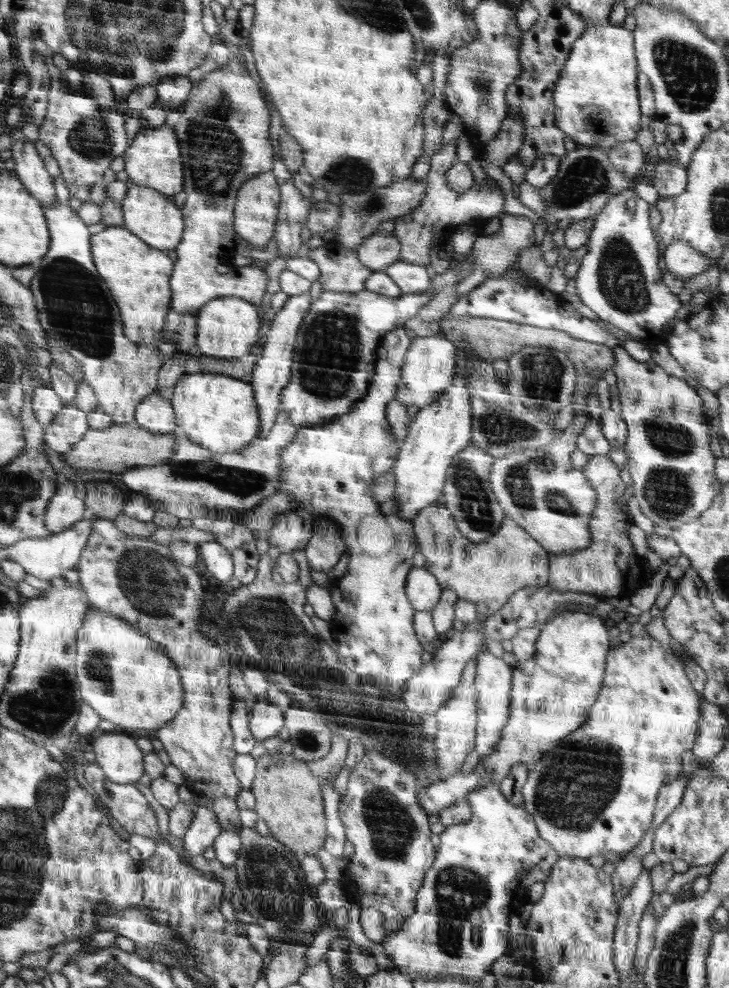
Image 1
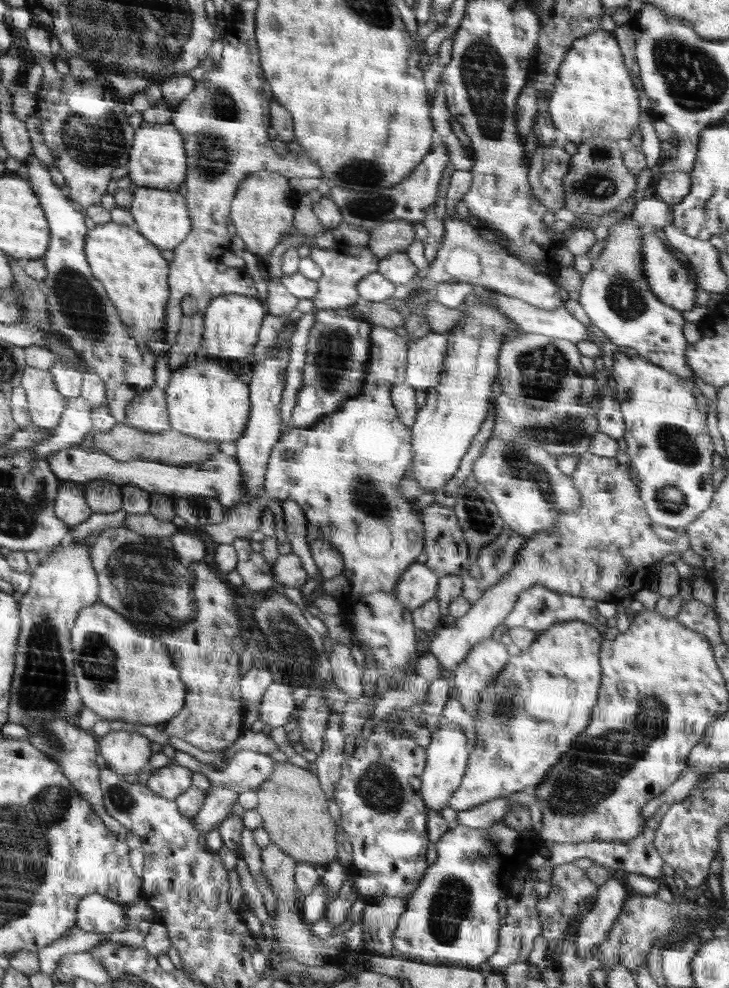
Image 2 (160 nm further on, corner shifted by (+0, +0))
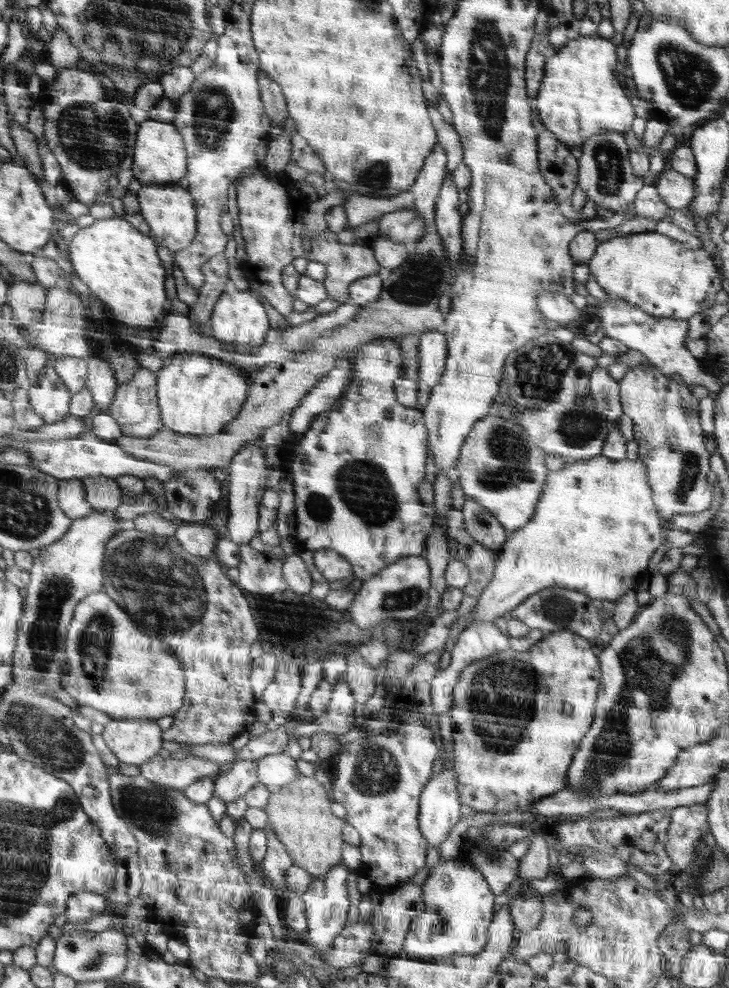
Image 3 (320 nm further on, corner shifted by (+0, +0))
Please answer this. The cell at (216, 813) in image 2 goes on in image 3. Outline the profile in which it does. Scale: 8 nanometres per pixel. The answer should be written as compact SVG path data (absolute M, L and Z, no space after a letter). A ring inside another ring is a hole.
M238 760L226 774L214 778L213 795L219 796L227 805L238 797L243 797L255 784L259 783L256 776L256 763L253 760Z

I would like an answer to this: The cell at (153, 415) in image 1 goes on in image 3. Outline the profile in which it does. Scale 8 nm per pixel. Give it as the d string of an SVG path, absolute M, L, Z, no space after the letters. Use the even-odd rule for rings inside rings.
M140 366L130 380L117 385L108 412L114 417L118 426L120 426L123 436L146 438L156 434L164 427L157 403L156 381L157 375L155 373Z

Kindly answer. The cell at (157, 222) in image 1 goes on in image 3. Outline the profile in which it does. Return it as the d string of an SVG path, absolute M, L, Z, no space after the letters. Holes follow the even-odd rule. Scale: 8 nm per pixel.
M167 184L166 186L144 185L136 192L141 208L140 214L150 227L151 236L158 238L158 242L164 248L175 253L186 249L193 242L197 234L197 209L193 201L193 195L188 188L179 184Z

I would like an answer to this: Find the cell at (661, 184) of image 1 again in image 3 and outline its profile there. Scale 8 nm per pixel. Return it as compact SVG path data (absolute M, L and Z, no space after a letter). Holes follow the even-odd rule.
M663 170L658 174L658 182L654 184L660 198L674 209L688 208L695 198L694 180L677 170Z

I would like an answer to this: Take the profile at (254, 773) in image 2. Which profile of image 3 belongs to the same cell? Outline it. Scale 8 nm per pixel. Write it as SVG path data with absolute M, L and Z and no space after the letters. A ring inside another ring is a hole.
M288 752L272 754L253 760L259 783L266 786L286 786L300 777L296 761Z

